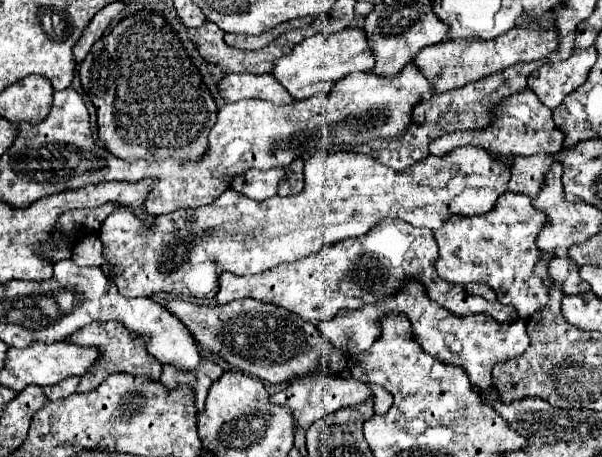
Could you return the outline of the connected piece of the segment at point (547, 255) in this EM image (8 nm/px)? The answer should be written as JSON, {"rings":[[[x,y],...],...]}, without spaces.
{"rings":[[[543,252],[543,254],[541,254],[541,258],[539,258],[539,262],[535,264],[535,274],[537,274],[541,280],[545,280],[547,284],[549,284],[549,276],[547,276],[547,264],[549,264],[549,260],[551,260],[553,256],[555,256],[553,252]]]}

